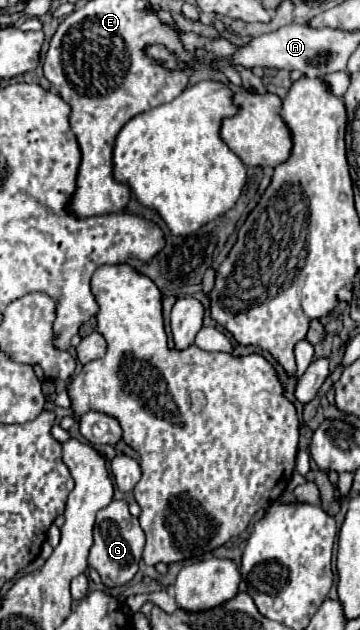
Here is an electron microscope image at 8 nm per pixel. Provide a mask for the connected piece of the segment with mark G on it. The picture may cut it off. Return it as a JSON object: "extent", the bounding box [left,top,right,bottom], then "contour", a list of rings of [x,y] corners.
{"extent":[89,500,145,588],"contour":[[[113,500],[107,508],[103,508],[97,514],[95,544],[89,554],[89,566],[93,566],[99,572],[105,586],[109,586],[109,588],[123,586],[125,582],[129,582],[137,574],[143,546],[145,546],[145,536],[139,526],[139,520],[129,514],[127,502]]]}

